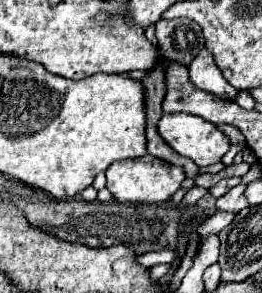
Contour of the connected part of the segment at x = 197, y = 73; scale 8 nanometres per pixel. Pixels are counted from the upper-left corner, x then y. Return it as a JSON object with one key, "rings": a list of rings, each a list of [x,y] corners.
{"rings":[[[204,49],[200,51],[194,61],[188,65],[190,69],[190,81],[208,91],[208,93],[216,93],[218,97],[224,97],[224,99],[234,99],[238,95],[238,91],[234,87],[228,87],[218,65],[214,63],[214,57],[212,57],[212,51]]]}

